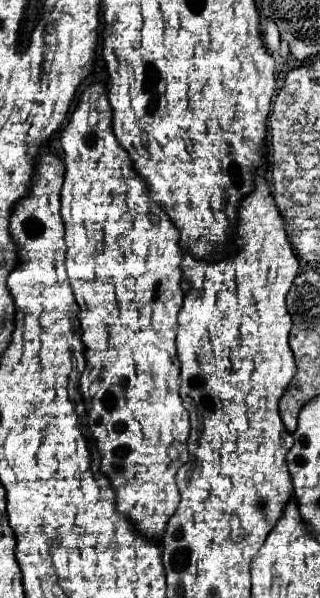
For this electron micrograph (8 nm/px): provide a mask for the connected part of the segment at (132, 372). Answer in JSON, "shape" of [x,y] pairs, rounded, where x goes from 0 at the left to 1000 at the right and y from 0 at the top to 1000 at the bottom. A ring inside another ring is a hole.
{"shape":[[[294,137],[275,147],[263,147],[263,154],[244,164],[238,181],[219,187],[213,194],[213,207],[200,211],[200,217],[188,221],[188,237],[200,247],[200,278],[206,278],[206,291],[200,291],[200,311],[194,311],[194,365],[200,365],[200,378],[206,378],[206,448],[213,448],[213,465],[231,485],[231,498],[250,512],[250,542],[256,542],[256,572],[269,579],[269,602],[275,609],[288,609],[294,615],[269,615],[256,632],[250,632],[250,659],[263,666],[263,679],[269,679],[269,692],[275,692],[275,712],[300,732],[300,746],[319,759],[319,786],[338,796],[338,803],[350,803],[356,819],[363,819],[363,833],[369,833],[369,853],[381,860],[400,860],[400,870],[419,873],[419,880],[431,883],[431,890],[475,896],[488,903],[500,903],[525,866],[544,860],[544,849],[556,849],[556,836],[563,836],[563,823],[550,816],[550,789],[556,783],[588,769],[588,749],[581,749],[581,736],[588,736],[588,722],[594,722],[594,706],[588,706],[588,689],[569,679],[556,649],[563,649],[563,609],[550,599],[550,579],[544,579],[544,565],[550,565],[550,525],[556,515],[569,512],[569,498],[575,488],[563,482],[569,472],[569,452],[563,452],[563,438],[569,438],[569,415],[563,415],[563,391],[556,381],[544,378],[544,371],[531,368],[531,361],[494,348],[488,338],[475,338],[469,318],[456,301],[444,301],[444,294],[419,284],[413,278],[413,264],[400,261],[400,254],[369,241],[369,234],[356,231],[350,221],[350,181],[338,174],[338,161],[331,161],[331,147],[319,137]],[[294,635],[319,635],[319,649],[306,656],[281,656],[281,642]]]}

